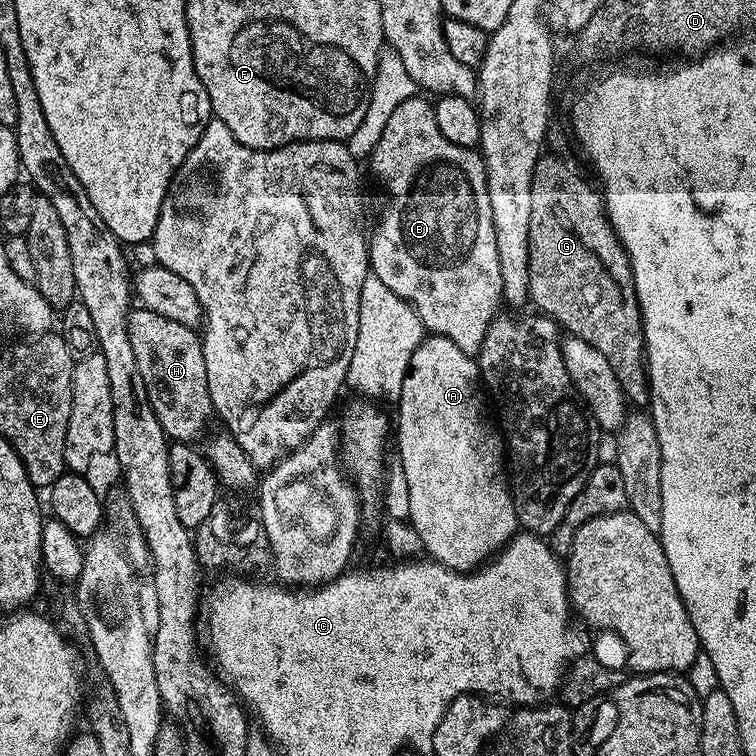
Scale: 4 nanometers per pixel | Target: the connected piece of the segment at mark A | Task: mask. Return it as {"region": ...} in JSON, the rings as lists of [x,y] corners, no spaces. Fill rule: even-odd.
{"region":[[[425,335],[423,342],[418,346],[418,350],[414,350],[414,358],[410,358],[406,382],[402,382],[402,394],[398,401],[400,417],[394,420],[394,442],[396,438],[396,444],[400,447],[398,455],[406,472],[406,483],[410,488],[410,512],[408,516],[410,525],[418,532],[418,537],[422,540],[423,551],[431,559],[436,560],[442,566],[453,568],[456,572],[471,572],[481,567],[485,562],[491,560],[500,549],[505,548],[508,541],[517,535],[518,532],[516,511],[512,501],[510,476],[507,471],[504,473],[504,464],[506,468],[506,452],[502,447],[502,436],[498,431],[497,425],[494,423],[493,417],[492,420],[488,417],[488,412],[484,409],[483,399],[485,400],[485,397],[482,395],[479,363],[462,350],[458,350],[458,346],[454,346],[454,342],[450,342],[445,336]]]}

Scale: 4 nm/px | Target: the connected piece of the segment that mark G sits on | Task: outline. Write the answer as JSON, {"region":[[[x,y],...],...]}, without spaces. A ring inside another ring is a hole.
{"region":[[[541,155],[540,159],[537,160],[534,178],[530,186],[530,286],[528,287],[528,299],[531,307],[536,307],[533,309],[539,310],[545,316],[551,316],[567,335],[580,336],[587,344],[594,346],[594,350],[598,350],[598,354],[602,354],[606,357],[606,362],[610,362],[610,366],[614,370],[614,378],[618,378],[625,397],[631,403],[633,400],[636,404],[647,405],[648,369],[644,362],[644,330],[640,327],[640,303],[634,290],[632,267],[628,261],[628,255],[624,245],[617,238],[616,231],[612,228],[612,223],[604,214],[601,193],[593,185],[592,189],[574,169],[568,168],[566,161],[559,160],[556,156],[548,155]]]}

